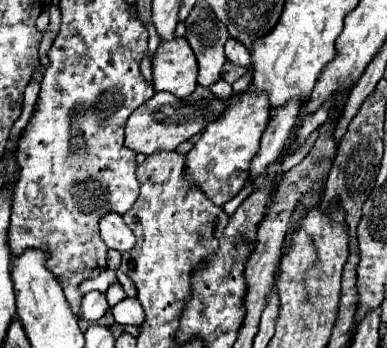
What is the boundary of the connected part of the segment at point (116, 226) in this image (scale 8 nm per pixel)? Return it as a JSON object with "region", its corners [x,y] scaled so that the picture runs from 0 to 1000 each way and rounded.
{"region":[[[279,609],[258,626],[258,684],[279,713],[295,713],[305,724],[326,724],[346,701],[346,672],[305,609]]]}

